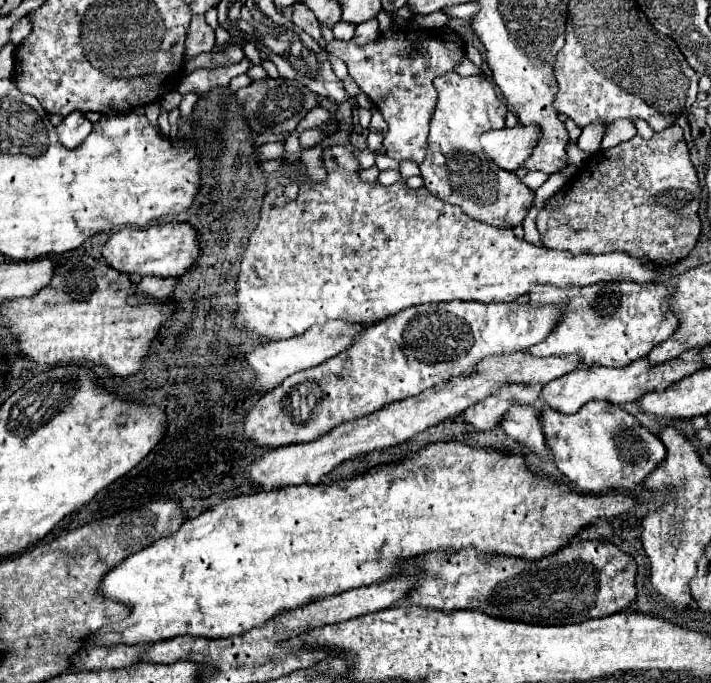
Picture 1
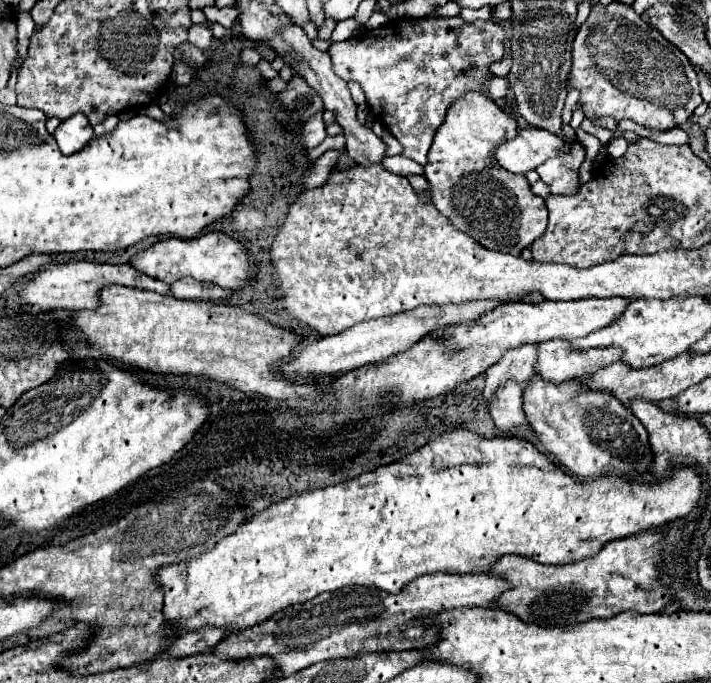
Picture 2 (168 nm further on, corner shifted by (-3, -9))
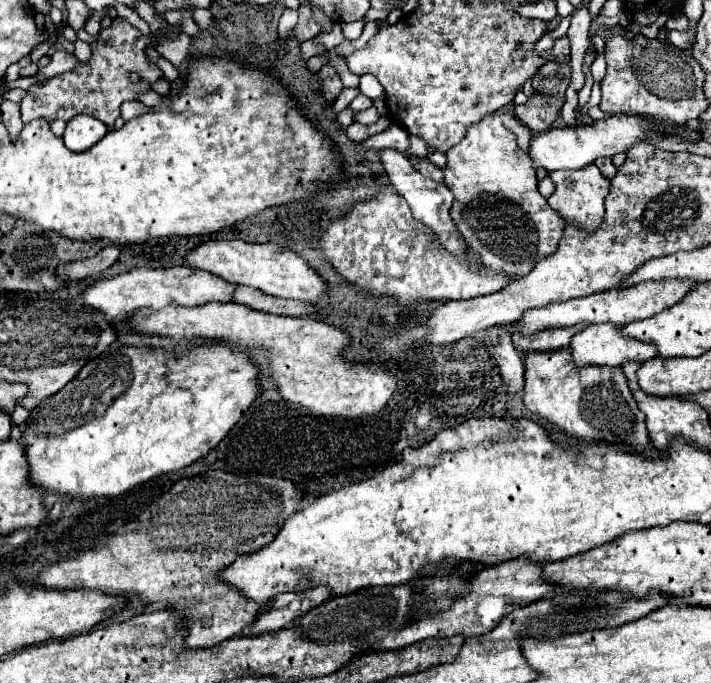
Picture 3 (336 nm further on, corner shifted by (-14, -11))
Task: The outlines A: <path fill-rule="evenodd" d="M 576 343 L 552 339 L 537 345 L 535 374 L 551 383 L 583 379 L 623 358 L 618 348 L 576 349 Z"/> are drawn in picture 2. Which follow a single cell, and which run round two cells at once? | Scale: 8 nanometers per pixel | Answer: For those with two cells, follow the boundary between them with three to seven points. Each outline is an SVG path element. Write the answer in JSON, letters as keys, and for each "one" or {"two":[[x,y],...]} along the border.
{"A":"one"}

